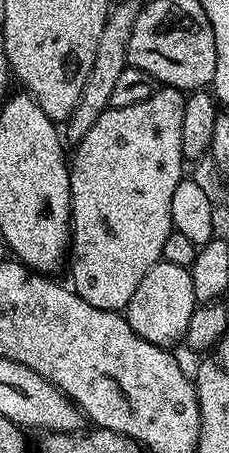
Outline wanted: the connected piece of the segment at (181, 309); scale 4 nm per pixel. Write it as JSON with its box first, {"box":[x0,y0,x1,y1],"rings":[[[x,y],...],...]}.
{"box":[125,260,197,350],"rings":[[[158,260],[141,278],[133,298],[129,298],[129,306],[125,315],[129,326],[145,342],[153,342],[157,346],[171,350],[175,343],[182,341],[189,330],[189,318],[193,318],[193,310],[197,307],[197,301],[193,294],[193,278],[190,268],[173,266],[168,260]]]}

